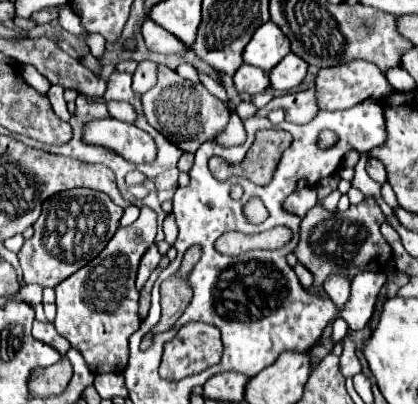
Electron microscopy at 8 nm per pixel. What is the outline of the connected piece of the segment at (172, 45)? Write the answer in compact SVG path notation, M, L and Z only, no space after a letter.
M144 20L140 34L144 38L146 48L152 52L162 52L162 54L184 54L186 52L186 46L178 38L174 38L164 28L156 26L152 20Z

